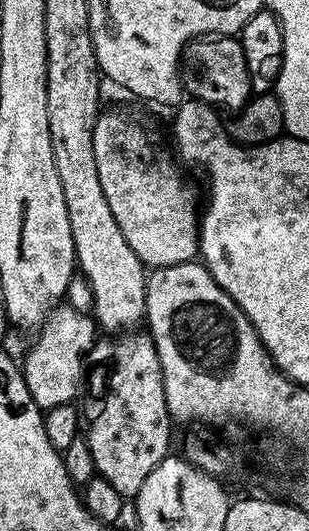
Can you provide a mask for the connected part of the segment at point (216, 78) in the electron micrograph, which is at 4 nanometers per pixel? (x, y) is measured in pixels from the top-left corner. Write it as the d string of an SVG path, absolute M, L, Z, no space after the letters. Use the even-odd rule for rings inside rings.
M218 34L213 38L191 40L182 49L180 84L187 97L207 106L230 108L229 110L244 107L247 100L251 99L252 89L241 39L230 34Z

